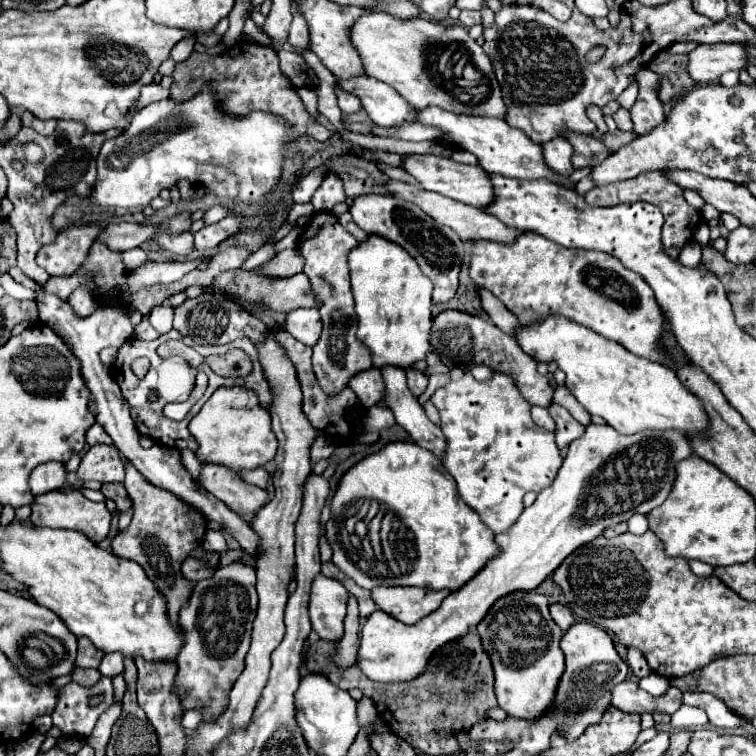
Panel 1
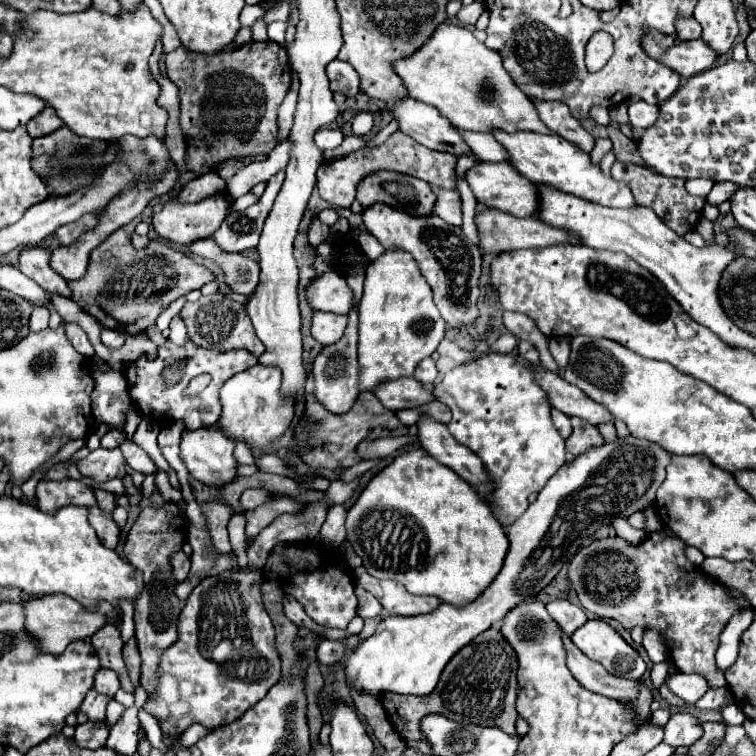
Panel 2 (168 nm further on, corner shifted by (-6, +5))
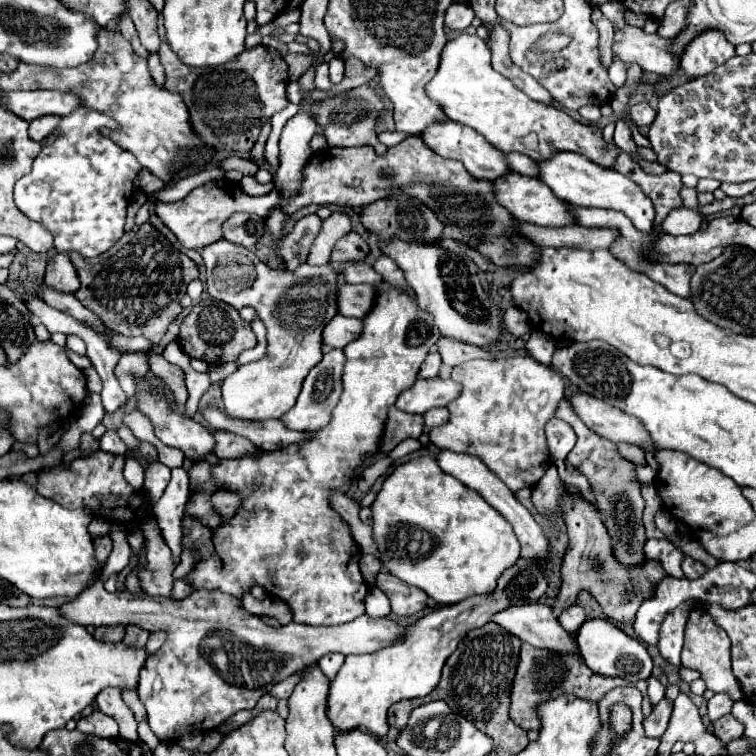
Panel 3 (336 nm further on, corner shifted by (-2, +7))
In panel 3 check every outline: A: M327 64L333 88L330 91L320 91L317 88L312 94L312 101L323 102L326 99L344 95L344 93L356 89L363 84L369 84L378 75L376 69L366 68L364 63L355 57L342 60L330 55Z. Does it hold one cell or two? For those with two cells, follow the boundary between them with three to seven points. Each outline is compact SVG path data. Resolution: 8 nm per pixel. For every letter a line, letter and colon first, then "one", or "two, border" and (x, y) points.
A: two, border (344, 60), (343, 78), (333, 84)

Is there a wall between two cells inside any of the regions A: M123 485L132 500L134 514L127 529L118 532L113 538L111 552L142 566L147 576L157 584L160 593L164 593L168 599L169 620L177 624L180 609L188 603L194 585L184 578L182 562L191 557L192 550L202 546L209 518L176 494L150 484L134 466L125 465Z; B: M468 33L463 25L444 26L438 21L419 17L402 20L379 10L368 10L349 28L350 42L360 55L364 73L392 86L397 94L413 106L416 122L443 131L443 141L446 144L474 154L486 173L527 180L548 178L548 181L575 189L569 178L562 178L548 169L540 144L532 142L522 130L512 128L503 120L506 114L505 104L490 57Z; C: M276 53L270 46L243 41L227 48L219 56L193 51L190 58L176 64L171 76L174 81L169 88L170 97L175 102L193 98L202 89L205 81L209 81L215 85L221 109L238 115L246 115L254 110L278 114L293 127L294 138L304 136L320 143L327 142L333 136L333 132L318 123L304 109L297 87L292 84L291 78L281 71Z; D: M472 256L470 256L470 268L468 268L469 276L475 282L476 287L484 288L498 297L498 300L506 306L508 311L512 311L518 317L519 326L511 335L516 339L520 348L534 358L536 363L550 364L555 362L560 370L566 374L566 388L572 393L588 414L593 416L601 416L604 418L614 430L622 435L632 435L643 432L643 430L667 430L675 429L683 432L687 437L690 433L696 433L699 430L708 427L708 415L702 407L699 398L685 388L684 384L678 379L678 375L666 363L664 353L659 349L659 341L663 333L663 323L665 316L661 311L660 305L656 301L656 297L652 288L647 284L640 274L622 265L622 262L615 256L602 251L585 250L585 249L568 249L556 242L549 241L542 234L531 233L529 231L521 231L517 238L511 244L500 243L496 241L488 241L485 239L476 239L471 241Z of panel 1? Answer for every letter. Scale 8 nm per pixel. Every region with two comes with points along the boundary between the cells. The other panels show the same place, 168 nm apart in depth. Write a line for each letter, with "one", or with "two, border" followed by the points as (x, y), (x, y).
A: one
B: two, border (415, 109), (435, 105), (456, 113), (486, 115), (502, 119)
C: one
D: two, border (519, 323), (525, 324), (547, 313), (560, 314), (614, 339), (635, 355), (666, 363)

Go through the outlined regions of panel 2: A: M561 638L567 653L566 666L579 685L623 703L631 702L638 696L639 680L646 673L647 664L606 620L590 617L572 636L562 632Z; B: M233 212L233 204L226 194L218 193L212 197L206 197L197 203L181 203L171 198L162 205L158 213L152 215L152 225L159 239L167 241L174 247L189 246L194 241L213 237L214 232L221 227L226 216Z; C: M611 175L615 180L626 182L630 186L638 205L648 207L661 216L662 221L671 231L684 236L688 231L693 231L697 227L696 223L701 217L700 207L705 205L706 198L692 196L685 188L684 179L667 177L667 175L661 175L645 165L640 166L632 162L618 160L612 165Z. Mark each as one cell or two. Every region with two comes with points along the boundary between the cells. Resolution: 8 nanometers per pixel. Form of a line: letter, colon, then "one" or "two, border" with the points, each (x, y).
A: two, border (571, 636), (570, 639), (583, 653), (591, 660), (597, 661), (608, 672), (638, 681)
B: one
C: one

